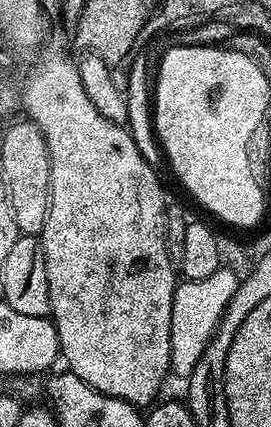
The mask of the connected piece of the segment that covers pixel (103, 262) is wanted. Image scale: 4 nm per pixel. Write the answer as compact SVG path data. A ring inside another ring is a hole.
M56 55L53 59L38 64L33 69L28 84L24 87L24 107L28 110L27 118L36 123L44 135L46 149L50 153L48 216L44 232L38 238L44 246L46 281L50 285L50 305L52 306L50 318L56 325L63 362L68 362L67 370L82 381L86 381L86 385L90 385L110 397L118 397L135 407L147 408L157 398L162 379L170 372L170 309L178 282L177 268L172 265L167 253L164 187L160 184L155 169L148 164L147 157L140 152L135 137L127 131L129 128L114 121L106 121L106 117L102 117L102 113L98 113L98 109L94 109L90 97L86 97L86 89L82 89L80 68L73 60L71 63L66 56Z

